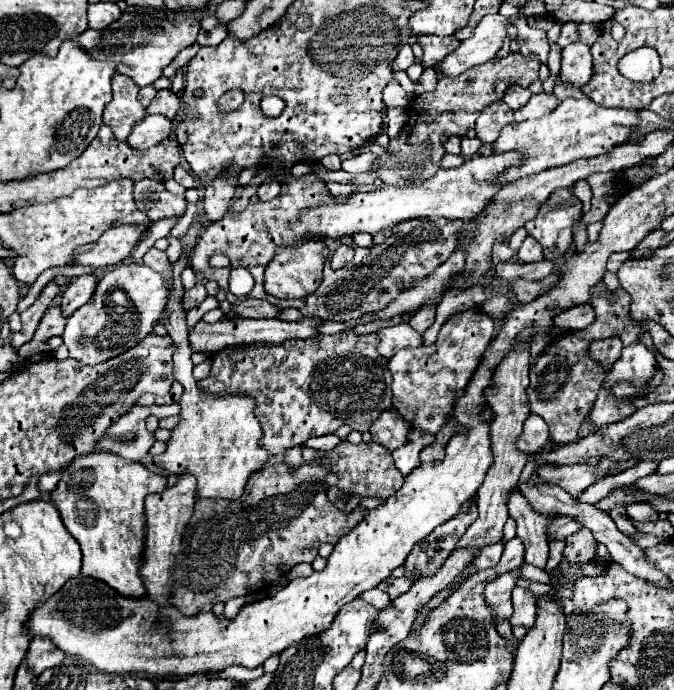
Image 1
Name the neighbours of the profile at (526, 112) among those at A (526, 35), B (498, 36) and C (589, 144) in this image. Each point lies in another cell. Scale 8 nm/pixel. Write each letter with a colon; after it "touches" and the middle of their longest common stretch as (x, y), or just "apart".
A: apart
B: apart
C: touches (536, 118)

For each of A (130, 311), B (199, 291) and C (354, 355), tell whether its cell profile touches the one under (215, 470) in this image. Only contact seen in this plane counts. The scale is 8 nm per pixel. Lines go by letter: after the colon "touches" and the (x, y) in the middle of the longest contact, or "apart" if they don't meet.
A: touches (163, 279)
B: touches (183, 305)
C: touches (253, 410)

